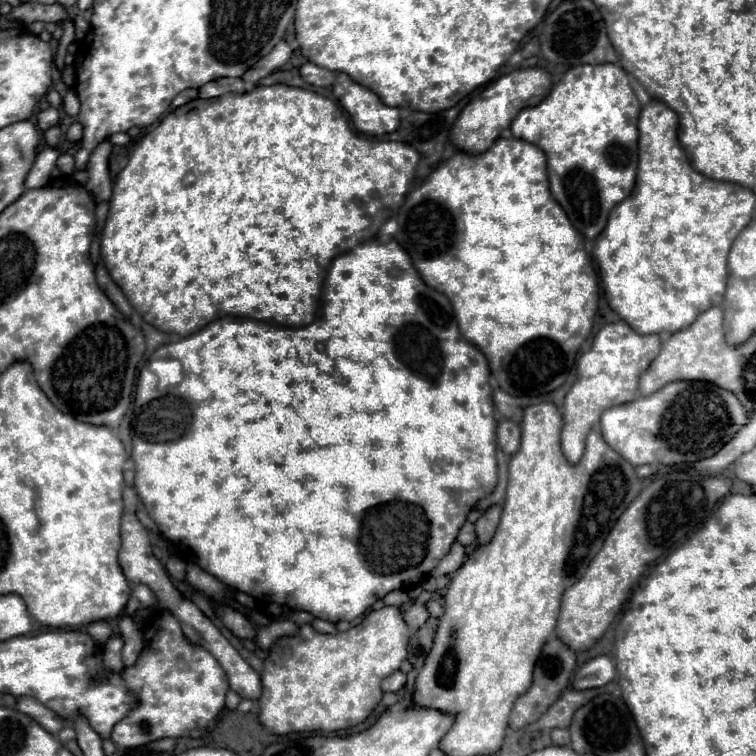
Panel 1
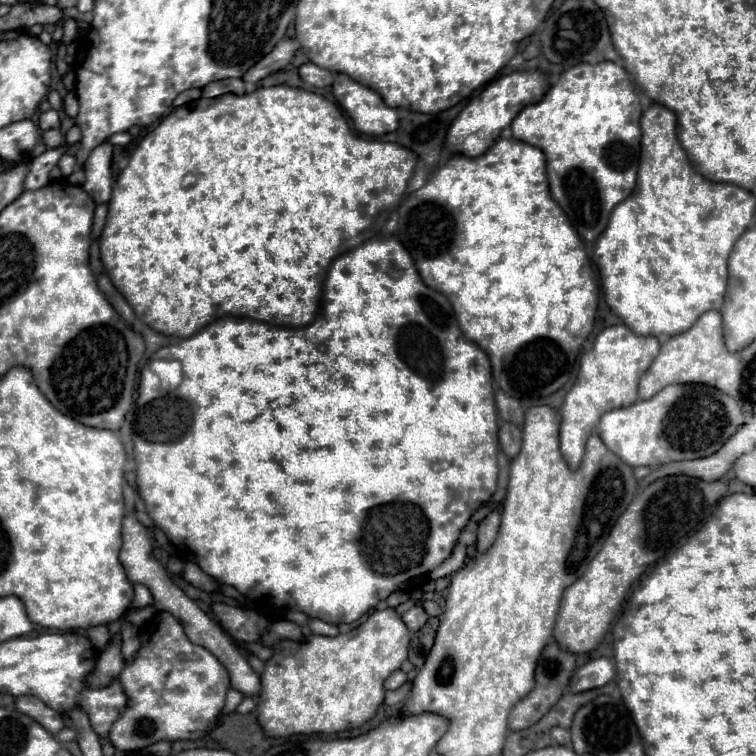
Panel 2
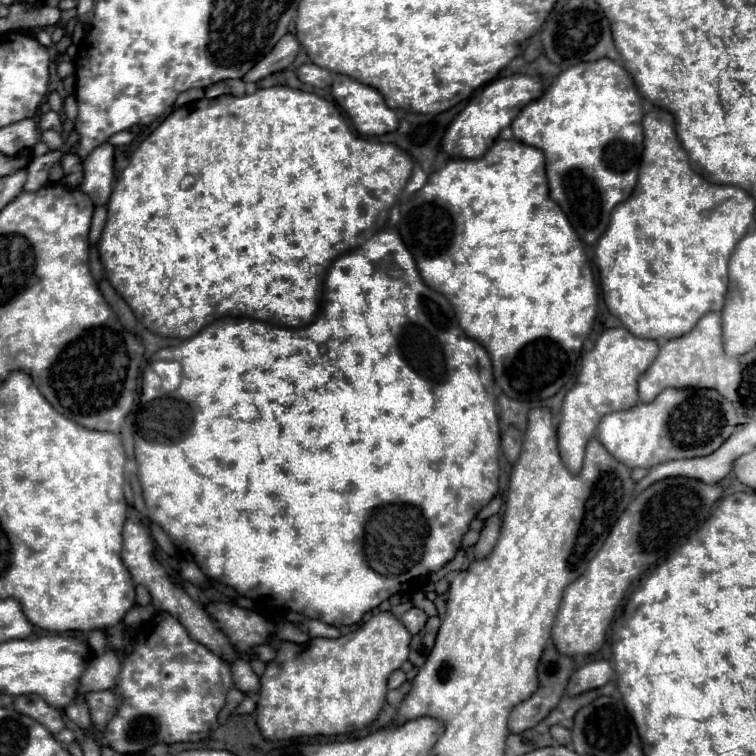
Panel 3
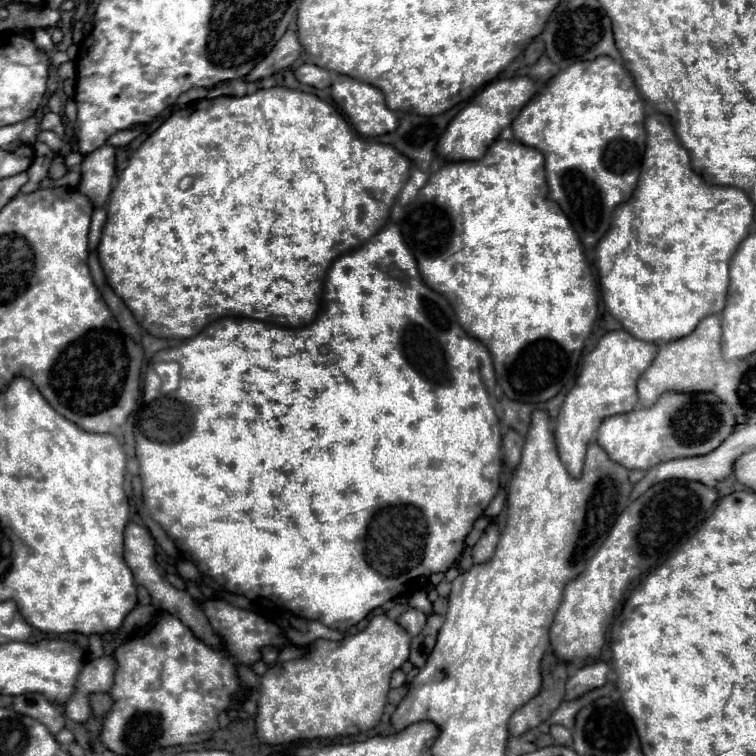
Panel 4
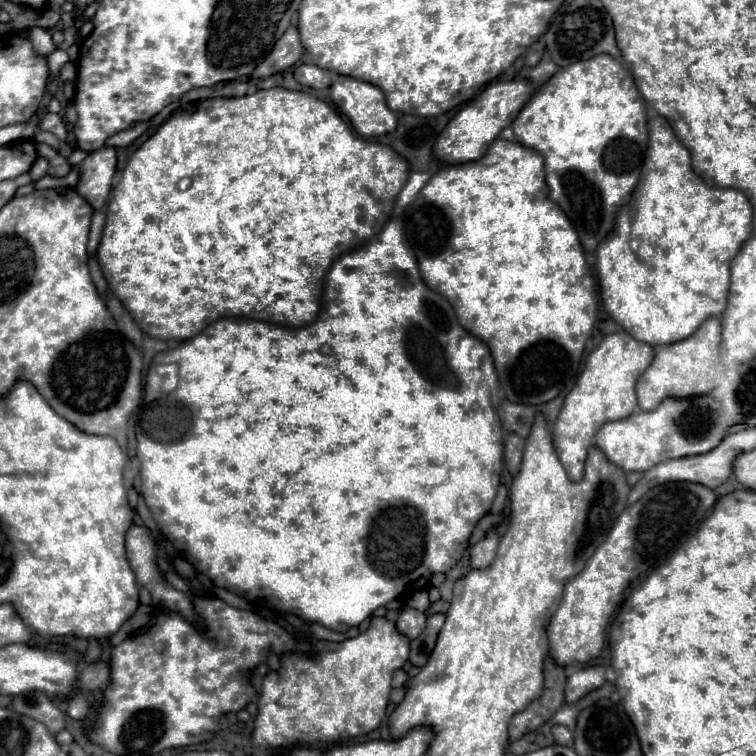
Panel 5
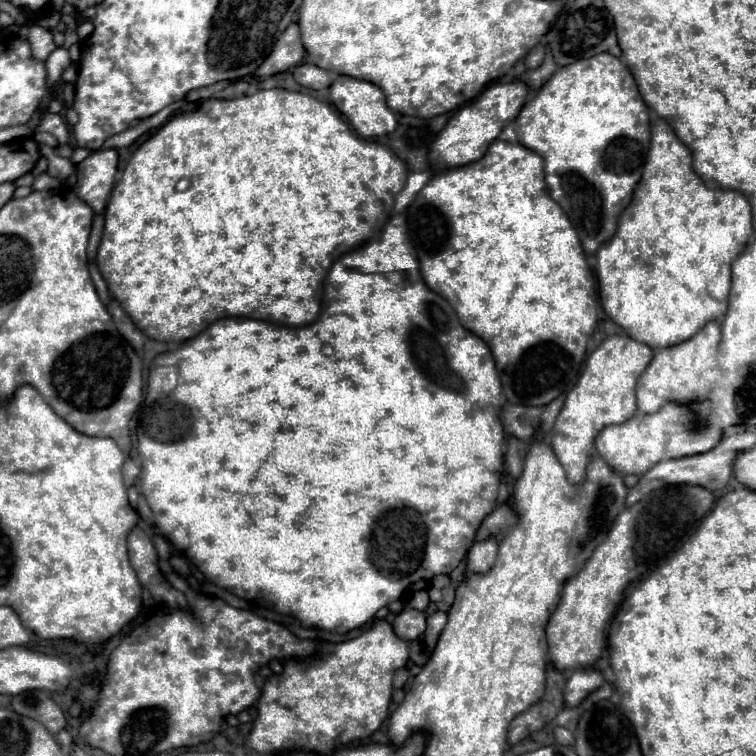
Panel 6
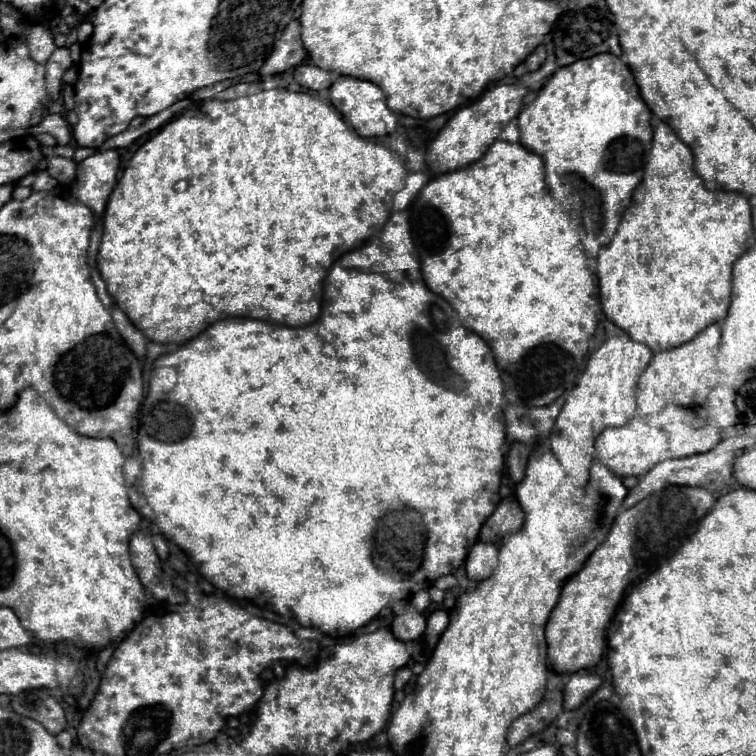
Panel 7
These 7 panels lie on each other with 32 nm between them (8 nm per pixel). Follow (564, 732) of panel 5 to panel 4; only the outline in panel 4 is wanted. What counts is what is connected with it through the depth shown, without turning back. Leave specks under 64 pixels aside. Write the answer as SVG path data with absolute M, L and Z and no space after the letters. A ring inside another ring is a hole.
M552 726L550 734L552 734L556 744L568 746L568 748L572 746L572 732L568 728L564 728L564 726Z

